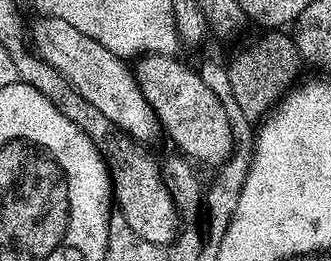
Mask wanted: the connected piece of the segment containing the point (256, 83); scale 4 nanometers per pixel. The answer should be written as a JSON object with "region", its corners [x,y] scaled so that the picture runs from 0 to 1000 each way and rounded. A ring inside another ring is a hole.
{"region":[[[810,111],[785,130],[798,134],[779,138],[764,165],[743,169],[728,195],[707,199],[701,230],[686,230],[683,241],[695,341],[707,341],[707,372],[752,464],[807,444],[828,398],[858,375],[873,337],[897,314],[894,284],[906,272],[906,241],[912,245],[912,215],[879,130],[846,111]]]}

